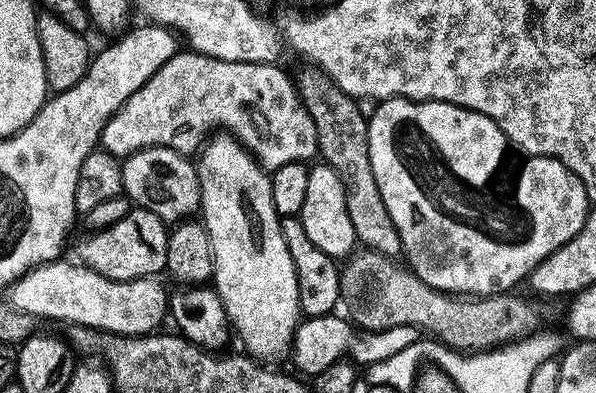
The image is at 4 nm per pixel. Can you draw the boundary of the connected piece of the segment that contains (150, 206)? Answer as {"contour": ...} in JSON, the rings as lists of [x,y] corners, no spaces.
{"contour":[[[147,147],[127,156],[121,162],[122,185],[138,187],[135,206],[146,207],[150,213],[158,213],[162,221],[175,225],[193,218],[200,209],[200,178],[196,163],[181,151],[169,147]]]}

